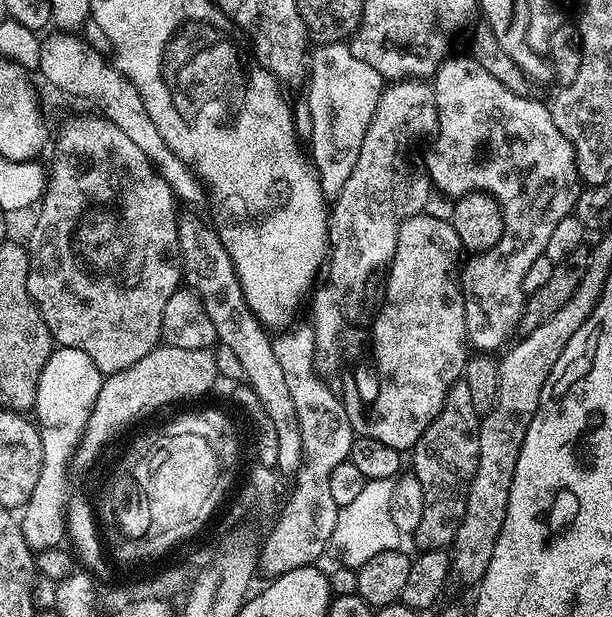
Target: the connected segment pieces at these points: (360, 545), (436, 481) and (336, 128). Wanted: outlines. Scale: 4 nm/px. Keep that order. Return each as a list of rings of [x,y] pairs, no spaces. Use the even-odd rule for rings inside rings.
[[[394,478],[367,480],[358,497],[349,505],[339,508],[334,534],[326,549],[329,557],[340,558],[339,563],[343,567],[358,569],[376,554],[401,547],[404,537],[390,515],[394,484]]]
[[[463,378],[456,380],[442,402],[442,410],[426,426],[422,438],[410,450],[411,471],[422,482],[422,522],[418,524],[414,540],[424,550],[444,550],[458,534],[458,526],[466,514],[466,498],[470,494],[470,482],[478,470],[478,434],[481,417],[474,410],[470,386]]]
[[[351,43],[322,44],[311,49],[310,71],[306,76],[308,120],[312,123],[310,163],[320,178],[320,189],[325,197],[335,197],[336,193],[342,190],[342,186],[346,186],[346,178],[350,178],[354,162],[358,162],[358,150],[362,150],[362,138],[369,136],[370,118],[374,118],[374,110],[385,87],[386,78],[378,74],[378,70],[374,70],[370,62],[362,62],[362,58],[358,58],[358,54],[352,49]]]

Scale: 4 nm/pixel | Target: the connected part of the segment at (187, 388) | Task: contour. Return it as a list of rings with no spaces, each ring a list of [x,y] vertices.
[[[169,344],[157,346],[146,354],[146,358],[138,358],[134,366],[126,366],[126,370],[104,376],[92,410],[108,410],[108,414],[114,414],[114,410],[126,410],[126,418],[136,422],[140,420],[139,416],[155,408],[164,408],[175,400],[204,396],[218,381],[215,358],[215,351],[206,348],[186,350]]]

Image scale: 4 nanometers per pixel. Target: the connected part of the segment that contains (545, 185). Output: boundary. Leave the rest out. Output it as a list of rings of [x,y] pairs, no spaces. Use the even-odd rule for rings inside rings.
[[[452,54],[437,64],[432,93],[436,99],[434,123],[440,129],[436,132],[436,149],[428,156],[431,183],[434,185],[440,176],[448,176],[445,197],[459,198],[468,192],[489,192],[504,211],[504,233],[500,241],[490,250],[473,255],[469,259],[472,261],[468,265],[465,263],[458,272],[460,292],[464,295],[469,345],[481,353],[492,354],[495,348],[503,349],[517,335],[526,305],[524,279],[534,262],[544,255],[558,222],[573,215],[582,191],[582,181],[574,150],[566,134],[554,126],[551,107],[532,96],[519,96],[506,90],[506,86],[489,71],[482,70],[471,55]]]

